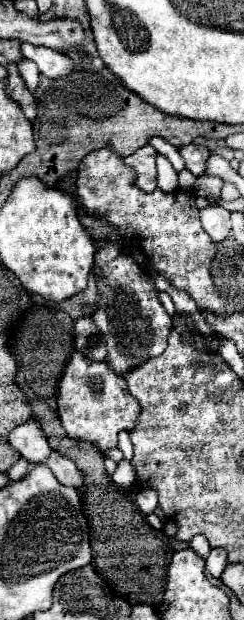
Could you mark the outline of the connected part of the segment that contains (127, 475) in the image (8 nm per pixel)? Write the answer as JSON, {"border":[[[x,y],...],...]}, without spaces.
{"border":[[[125,459],[117,465],[117,471],[111,477],[113,477],[115,485],[119,485],[121,489],[127,489],[127,491],[131,491],[131,487],[135,485],[135,479],[137,479],[133,465],[129,461],[125,461]]]}

